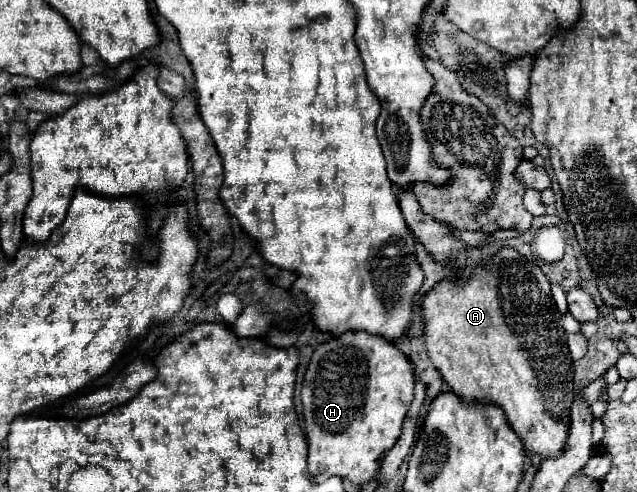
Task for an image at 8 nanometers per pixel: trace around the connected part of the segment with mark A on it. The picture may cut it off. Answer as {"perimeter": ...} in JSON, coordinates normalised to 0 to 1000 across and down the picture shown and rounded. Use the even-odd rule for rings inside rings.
{"perimeter":[[[790,504],[749,545],[736,573],[727,569],[695,569],[677,598],[661,610],[661,630],[667,646],[667,691],[670,720],[680,744],[689,752],[699,780],[730,817],[777,821],[790,829],[799,866],[818,890],[824,923],[846,927],[849,935],[878,931],[887,915],[893,882],[893,833],[906,793],[915,793],[931,776],[943,752],[962,744],[972,732],[969,695],[975,691],[975,659],[962,646],[962,626],[940,622],[940,671],[925,691],[925,711],[918,728],[900,736],[887,671],[881,663],[881,634],[865,602],[865,577],[849,545],[830,533],[824,520],[802,504]]]}

